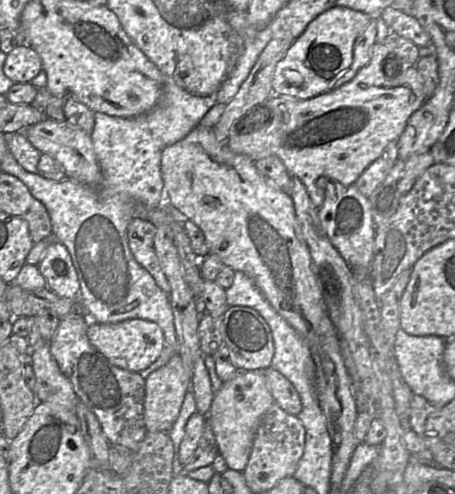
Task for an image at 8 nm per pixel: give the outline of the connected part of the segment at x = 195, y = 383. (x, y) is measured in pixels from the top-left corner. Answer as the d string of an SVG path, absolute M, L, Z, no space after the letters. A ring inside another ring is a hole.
M202 354L195 362L191 377L191 390L193 392L197 412L207 418L215 392L222 387L223 381L217 373L209 374Z

